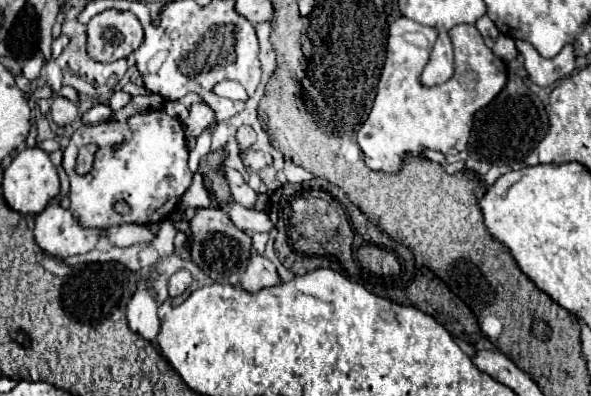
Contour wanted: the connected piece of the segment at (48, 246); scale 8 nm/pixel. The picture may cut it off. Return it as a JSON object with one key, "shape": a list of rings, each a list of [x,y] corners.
{"shape":[[[50,203],[42,213],[38,213],[34,235],[38,247],[46,255],[58,259],[92,251],[100,237],[98,229],[80,227],[72,213],[62,209],[58,203]]]}

